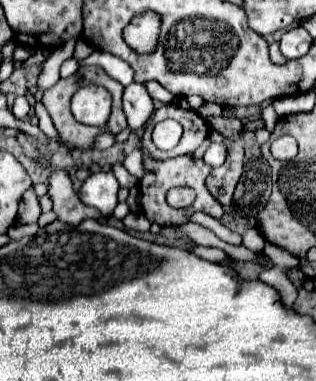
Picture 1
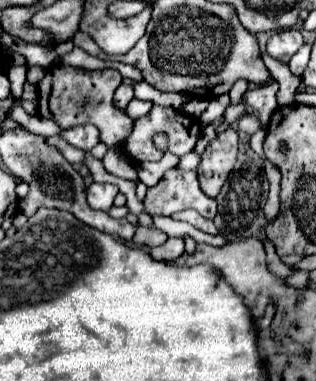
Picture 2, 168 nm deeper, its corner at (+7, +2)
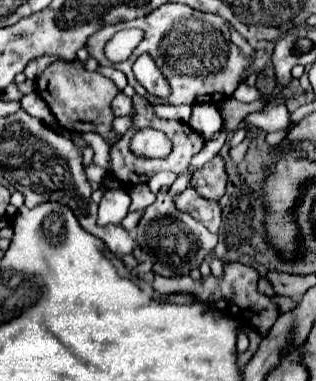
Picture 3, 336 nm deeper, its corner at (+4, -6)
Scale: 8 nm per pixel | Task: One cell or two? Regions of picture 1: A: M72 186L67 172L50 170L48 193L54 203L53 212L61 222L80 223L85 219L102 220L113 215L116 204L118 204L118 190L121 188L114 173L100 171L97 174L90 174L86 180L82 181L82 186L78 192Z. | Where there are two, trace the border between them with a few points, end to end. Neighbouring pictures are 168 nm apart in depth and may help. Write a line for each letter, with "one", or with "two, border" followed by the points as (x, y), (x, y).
A: two, border (77, 192), (78, 199), (82, 203), (94, 208), (102, 218)

